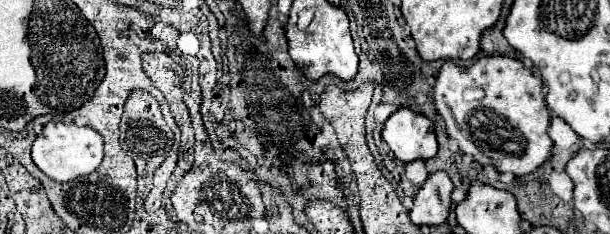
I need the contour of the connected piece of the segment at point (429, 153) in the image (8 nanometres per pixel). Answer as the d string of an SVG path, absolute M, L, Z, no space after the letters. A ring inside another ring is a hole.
M398 108L388 118L382 130L382 138L402 162L428 160L438 152L434 124L410 108Z

